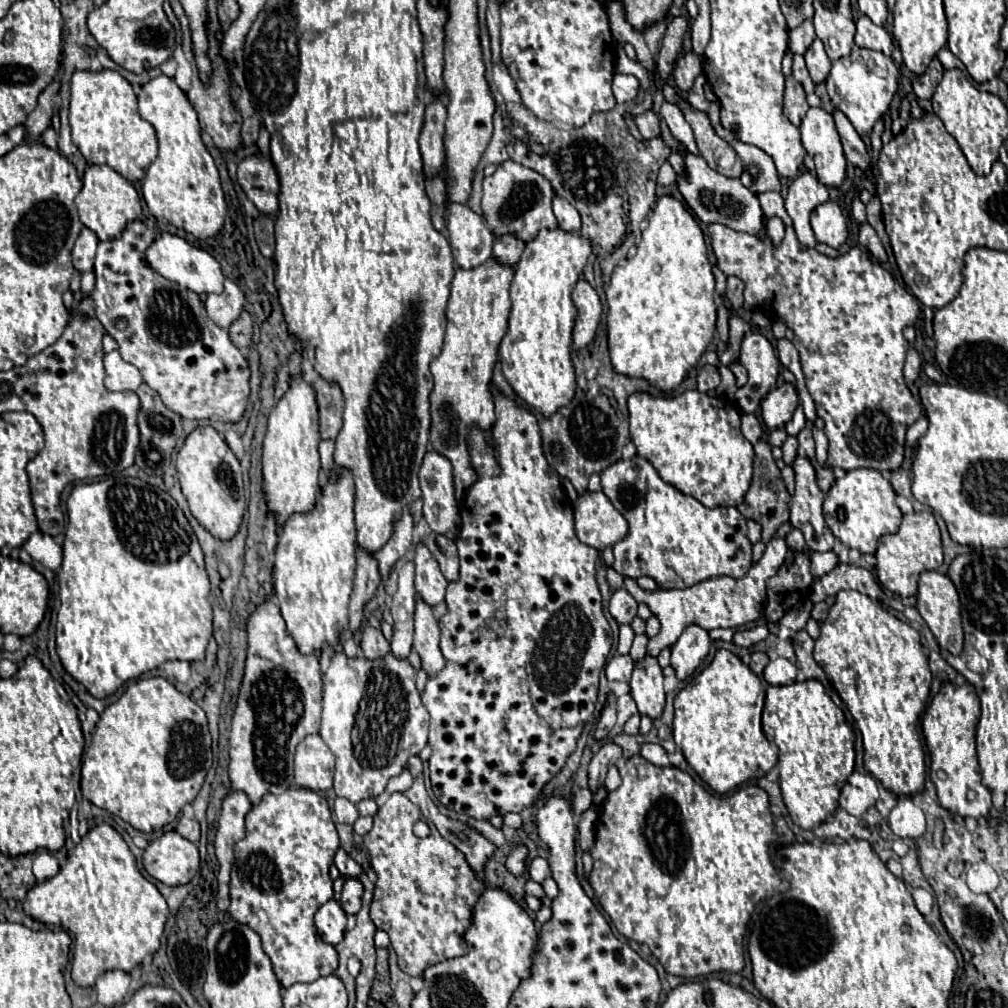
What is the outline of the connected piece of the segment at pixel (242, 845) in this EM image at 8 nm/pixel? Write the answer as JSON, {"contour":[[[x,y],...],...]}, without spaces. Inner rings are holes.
{"contour":[[[288,788],[284,794],[266,794],[258,806],[246,816],[246,836],[236,842],[236,862],[230,880],[230,916],[256,930],[262,940],[262,950],[274,966],[274,974],[282,988],[296,982],[314,982],[320,976],[328,976],[338,966],[338,956],[332,944],[322,942],[316,936],[314,912],[332,898],[332,880],[328,874],[334,854],[340,848],[338,832],[332,822],[328,802],[306,788]]]}

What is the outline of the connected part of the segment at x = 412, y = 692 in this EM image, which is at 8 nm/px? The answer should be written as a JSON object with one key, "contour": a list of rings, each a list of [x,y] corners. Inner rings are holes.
{"contour":[[[334,654],[324,674],[324,704],[320,736],[336,758],[334,792],[358,804],[364,798],[376,798],[384,792],[388,780],[406,768],[406,760],[428,742],[428,712],[420,702],[420,694],[414,686],[416,672],[408,660],[396,660],[392,654],[380,660],[348,658],[346,654]]]}

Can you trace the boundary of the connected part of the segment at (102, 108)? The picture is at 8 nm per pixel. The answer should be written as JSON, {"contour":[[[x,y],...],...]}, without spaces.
{"contour":[[[116,70],[74,72],[70,82],[70,128],[72,142],[88,164],[108,164],[130,182],[142,180],[158,154],[156,130],[138,114],[132,84]]]}

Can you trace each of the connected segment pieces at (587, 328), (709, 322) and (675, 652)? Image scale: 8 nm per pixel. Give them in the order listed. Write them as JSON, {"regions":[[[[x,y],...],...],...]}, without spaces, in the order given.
{"regions":[[[[580,280],[576,284],[572,292],[572,300],[578,308],[578,318],[572,332],[572,350],[580,350],[588,346],[594,338],[594,332],[598,328],[600,314],[602,314],[602,304],[596,290],[586,280]]],[[[670,194],[656,200],[656,208],[652,208],[648,216],[648,228],[642,232],[636,254],[616,266],[606,296],[608,348],[614,370],[626,376],[646,378],[664,392],[680,386],[716,332],[716,292],[708,246],[700,224],[680,200]]],[[[688,626],[678,642],[672,646],[672,666],[676,670],[678,680],[684,680],[690,676],[700,662],[706,658],[710,648],[710,636],[700,626]]]]}

